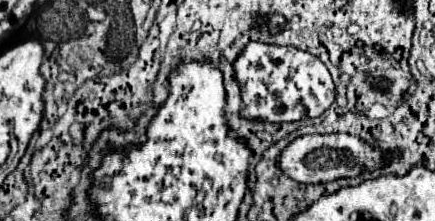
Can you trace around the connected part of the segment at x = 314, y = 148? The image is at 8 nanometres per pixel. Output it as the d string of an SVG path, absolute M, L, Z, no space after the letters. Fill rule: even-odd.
M346 133L302 135L290 141L278 155L280 171L284 171L290 179L298 183L324 183L324 181L334 181L338 177L354 177L362 169L374 171L380 165L382 165L382 151Z

